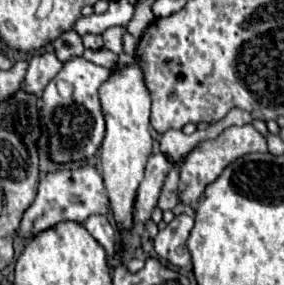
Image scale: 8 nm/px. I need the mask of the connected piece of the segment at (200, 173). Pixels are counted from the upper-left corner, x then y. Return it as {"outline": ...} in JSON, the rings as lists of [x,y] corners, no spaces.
{"outline":[[[253,124],[245,126],[229,126],[225,128],[217,138],[201,142],[185,160],[181,168],[181,182],[179,182],[179,202],[187,206],[195,206],[197,200],[201,198],[203,190],[207,184],[217,180],[217,176],[239,156],[245,156],[249,152],[267,152],[267,142],[265,138],[255,130]]]}

